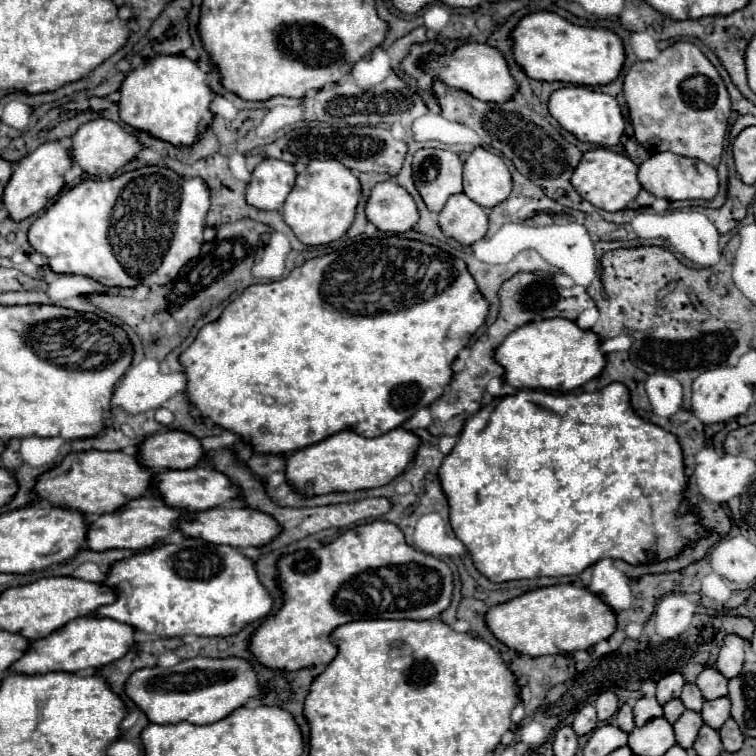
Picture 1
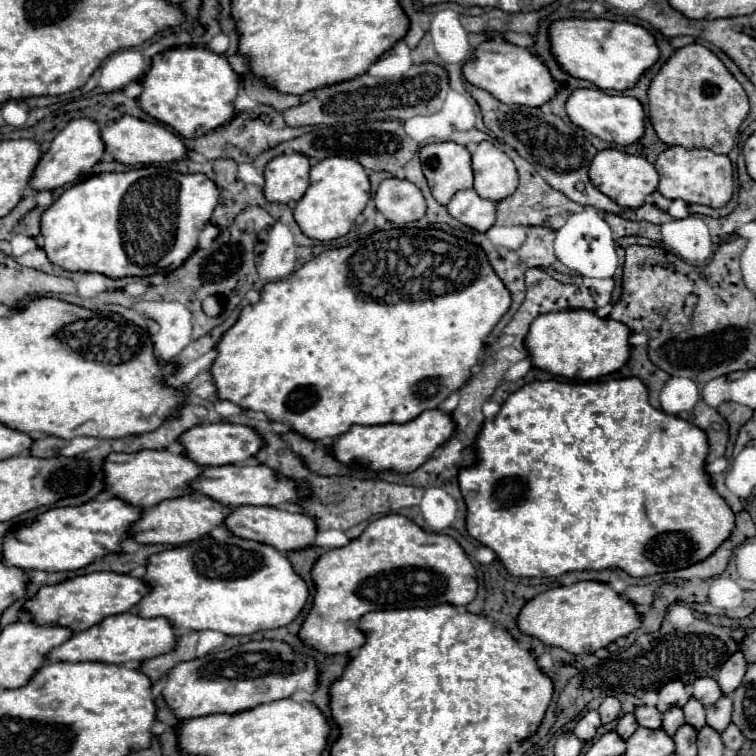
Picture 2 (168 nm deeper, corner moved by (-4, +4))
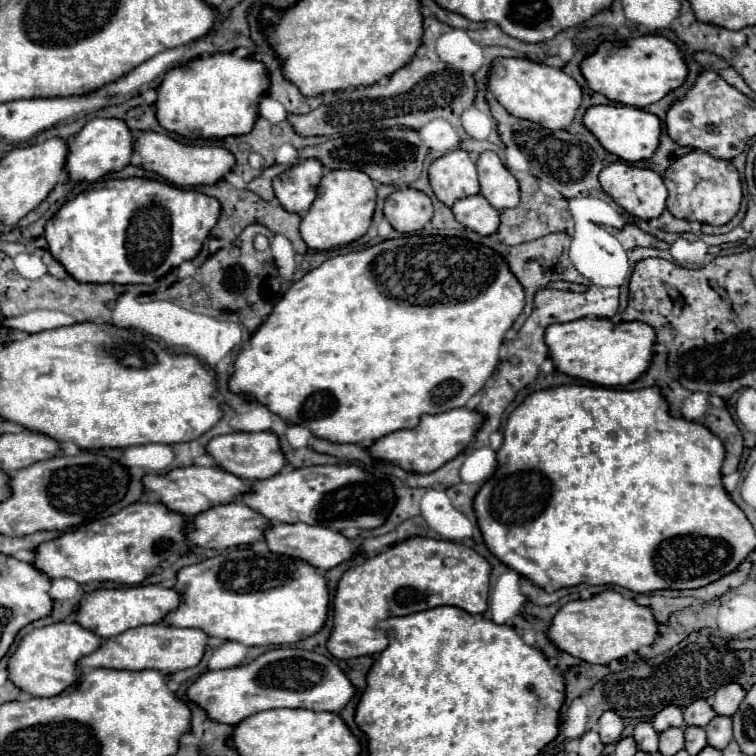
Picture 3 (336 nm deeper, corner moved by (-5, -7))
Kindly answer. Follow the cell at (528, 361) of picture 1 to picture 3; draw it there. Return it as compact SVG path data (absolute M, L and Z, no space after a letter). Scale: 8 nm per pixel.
M584 317L570 323L556 323L546 329L546 345L550 349L550 357L558 371L590 381L594 385L602 387L624 387L632 381L636 381L652 363L654 357L654 343L656 343L656 331L648 323L642 321L620 321L614 323L610 319L600 317Z

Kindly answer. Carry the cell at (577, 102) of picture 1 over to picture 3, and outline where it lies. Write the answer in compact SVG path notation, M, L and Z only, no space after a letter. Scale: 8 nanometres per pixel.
M630 105L590 107L584 115L584 125L596 135L596 139L608 153L612 153L628 163L650 159L660 145L662 123L654 113L650 113L646 109L638 109L638 107L630 107Z

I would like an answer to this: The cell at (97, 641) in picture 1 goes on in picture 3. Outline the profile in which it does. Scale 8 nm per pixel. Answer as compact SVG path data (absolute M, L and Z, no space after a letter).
M164 623L140 625L120 633L114 639L106 639L98 651L80 659L78 667L108 667L108 669L130 669L130 671L156 669L170 675L182 669L196 667L204 657L208 639L210 637L202 629L180 629Z

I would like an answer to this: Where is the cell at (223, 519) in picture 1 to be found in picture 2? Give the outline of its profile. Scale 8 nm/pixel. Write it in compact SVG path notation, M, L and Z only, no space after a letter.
M237 506L237 508L233 508L233 512L229 512L229 520L225 520L225 528L233 536L269 544L269 546L277 548L279 552L293 552L293 550L307 548L317 534L315 522L309 516L305 516L301 512L279 510L273 506Z

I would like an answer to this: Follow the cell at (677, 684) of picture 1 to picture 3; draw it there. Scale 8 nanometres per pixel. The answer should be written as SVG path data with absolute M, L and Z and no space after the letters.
M674 705L664 707L664 709L652 719L652 727L654 727L658 733L662 733L662 731L666 731L666 729L670 729L670 727L682 727L682 725L684 725L684 721L682 721L682 711L680 711L678 707L674 707Z

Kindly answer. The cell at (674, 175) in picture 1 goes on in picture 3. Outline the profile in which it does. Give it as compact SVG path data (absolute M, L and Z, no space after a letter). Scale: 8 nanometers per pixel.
M690 151L676 159L664 173L668 187L668 211L684 221L726 225L740 209L742 183L736 167L726 159L716 159L704 151Z

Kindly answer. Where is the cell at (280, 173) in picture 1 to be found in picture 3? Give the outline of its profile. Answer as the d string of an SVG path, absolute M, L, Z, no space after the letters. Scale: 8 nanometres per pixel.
M304 159L274 179L274 193L280 205L292 213L304 213L316 199L316 187L324 175L318 159Z

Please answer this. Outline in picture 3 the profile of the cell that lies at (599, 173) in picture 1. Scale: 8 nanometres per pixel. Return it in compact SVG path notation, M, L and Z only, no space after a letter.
M616 161L600 171L600 185L620 207L624 207L628 213L632 213L638 219L648 221L652 217L660 217L666 209L668 191L666 191L664 179L656 171L640 169L640 167L634 167L630 163Z

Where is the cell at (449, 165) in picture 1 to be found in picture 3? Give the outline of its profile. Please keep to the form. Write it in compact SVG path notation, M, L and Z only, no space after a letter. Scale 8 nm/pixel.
M454 149L444 157L436 159L430 169L430 185L436 197L452 207L454 201L478 193L478 173L468 151Z

